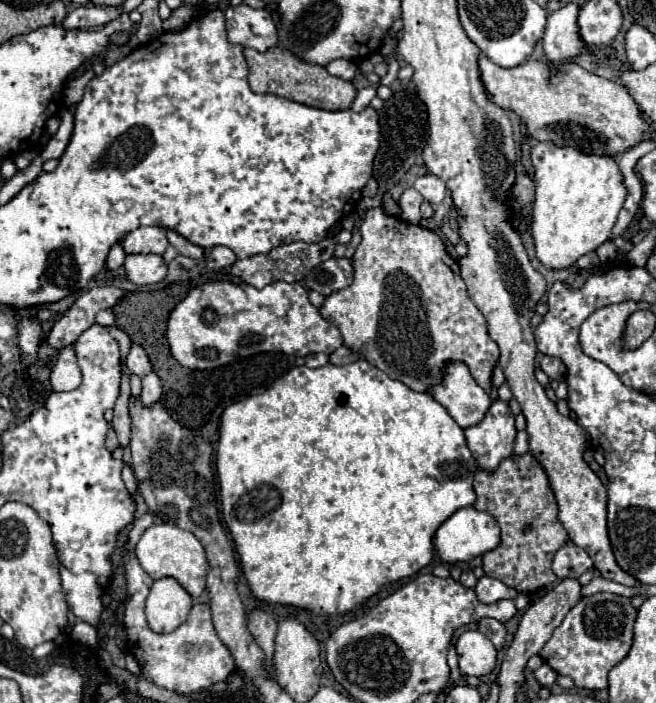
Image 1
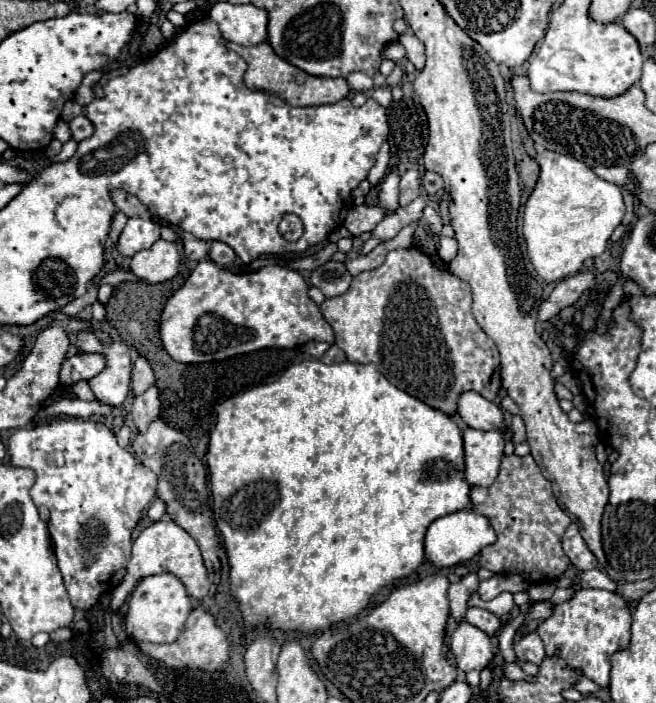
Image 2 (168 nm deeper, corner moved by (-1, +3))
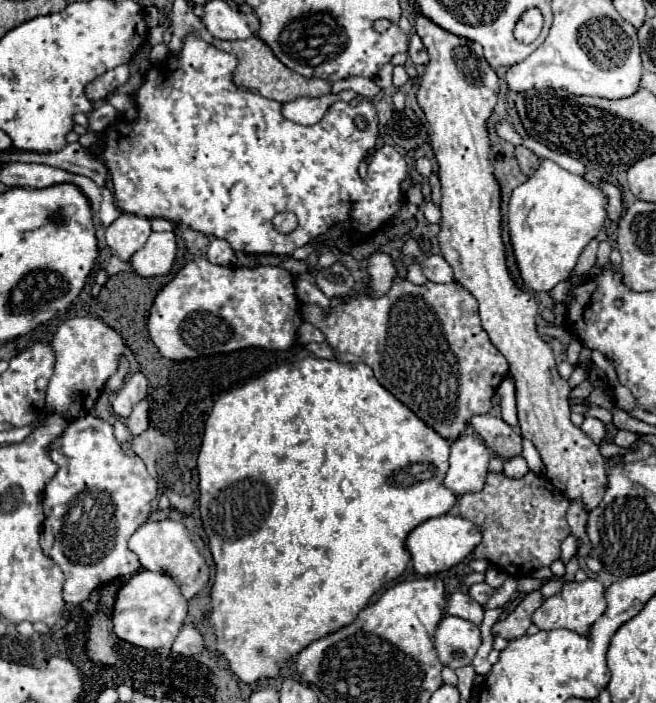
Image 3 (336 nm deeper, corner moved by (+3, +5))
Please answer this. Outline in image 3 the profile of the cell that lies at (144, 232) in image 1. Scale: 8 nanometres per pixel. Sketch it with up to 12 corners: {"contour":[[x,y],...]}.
{"contour":[[122,213],[106,227],[106,243],[122,261],[144,247],[146,217]]}

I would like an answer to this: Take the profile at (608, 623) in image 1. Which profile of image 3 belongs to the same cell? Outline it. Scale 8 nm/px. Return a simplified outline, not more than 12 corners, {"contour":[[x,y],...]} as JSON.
{"contour":[[594,579],[564,583],[532,615],[540,629],[588,633],[604,613]]}

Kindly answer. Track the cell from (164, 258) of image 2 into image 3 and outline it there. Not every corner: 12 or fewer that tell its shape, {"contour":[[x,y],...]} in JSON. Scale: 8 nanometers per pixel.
{"contour":[[152,233],[130,259],[142,277],[166,275],[176,259],[174,233]]}

